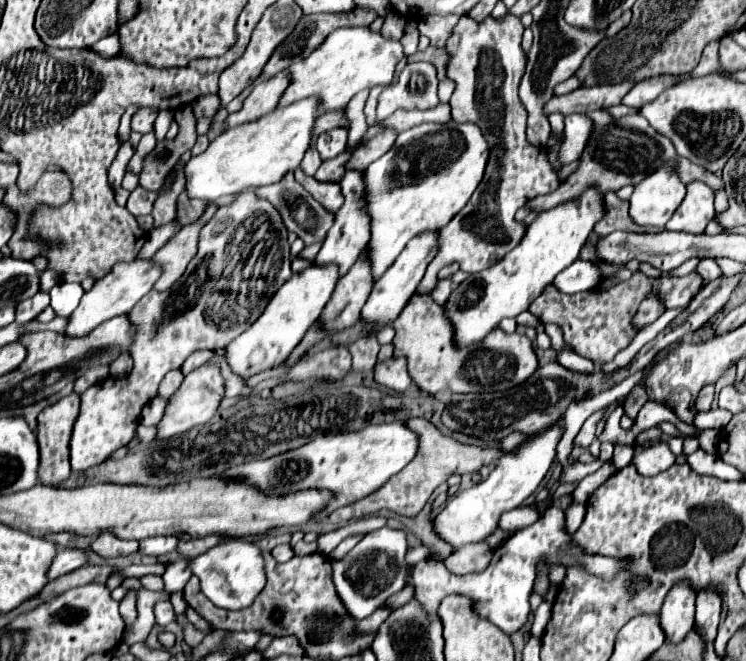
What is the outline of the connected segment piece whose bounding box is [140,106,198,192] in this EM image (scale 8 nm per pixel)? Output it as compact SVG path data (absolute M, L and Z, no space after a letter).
M184 106L176 110L176 122L180 124L180 132L174 140L162 140L156 144L152 154L146 156L144 160L144 170L140 174L140 186L146 190L158 192L164 186L164 180L168 172L174 168L178 158L192 150L196 142L196 118L192 114L190 106Z

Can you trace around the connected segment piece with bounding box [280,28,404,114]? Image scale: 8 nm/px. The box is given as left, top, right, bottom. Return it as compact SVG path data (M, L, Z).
M370 28L334 30L306 60L290 66L292 82L286 88L280 106L292 104L294 100L302 100L306 96L320 96L322 114L332 110L344 110L350 98L360 90L390 84L400 58L404 58L400 40L382 38Z

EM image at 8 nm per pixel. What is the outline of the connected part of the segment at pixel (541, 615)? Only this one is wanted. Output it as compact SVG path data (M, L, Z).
M550 584L549 591L543 599L545 601L534 612L534 620L531 628L532 636L543 636L544 628L550 620L551 607L553 606L554 599L557 596L557 588Z

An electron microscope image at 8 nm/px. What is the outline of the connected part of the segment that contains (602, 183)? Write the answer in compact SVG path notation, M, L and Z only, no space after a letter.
M594 110L594 112L588 112L586 116L590 116L590 120L594 120L594 132L590 134L590 140L586 142L586 148L584 148L584 152L580 156L580 166L554 192L544 194L544 196L536 196L534 200L530 200L528 202L530 212L548 210L548 208L554 208L556 204L568 202L568 200L580 196L590 186L596 186L602 192L604 190L618 192L626 184L636 186L644 176L648 176L662 162L672 160L672 158L678 160L678 174L680 174L684 184L700 180L700 182L708 184L712 190L722 190L724 188L724 184L722 184L722 180L718 176L704 170L702 166L692 164L686 158L676 156L674 144L666 136L660 136L656 130L652 130L652 126L646 122L646 118L642 114L612 118L606 110Z

